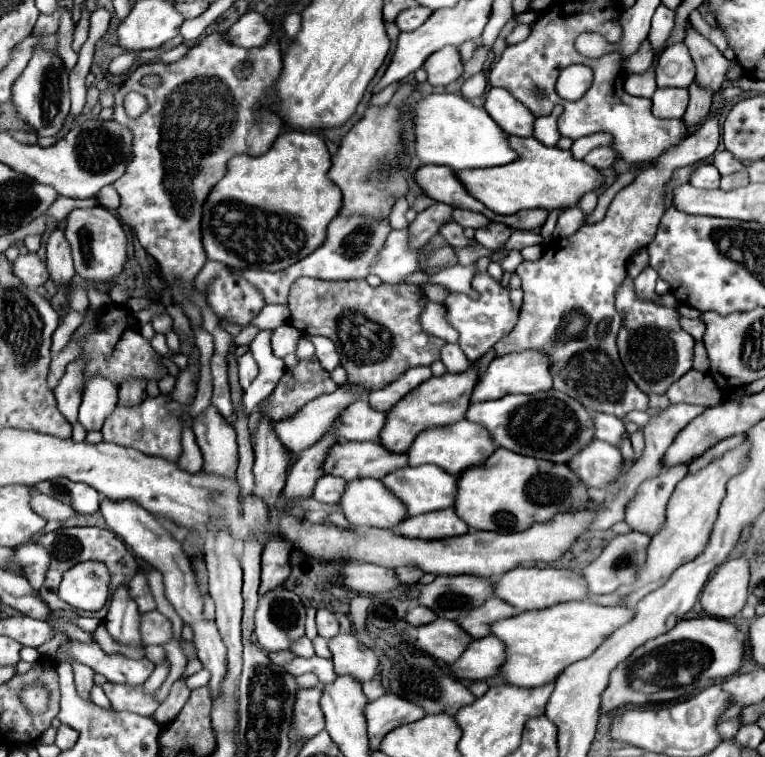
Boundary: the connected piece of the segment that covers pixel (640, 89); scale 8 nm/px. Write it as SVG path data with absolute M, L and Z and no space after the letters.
M656 53L653 58L651 69L647 69L645 73L639 75L627 75L625 77L625 91L629 95L637 95L637 97L651 97L657 89L655 85L655 65L659 60L661 53Z

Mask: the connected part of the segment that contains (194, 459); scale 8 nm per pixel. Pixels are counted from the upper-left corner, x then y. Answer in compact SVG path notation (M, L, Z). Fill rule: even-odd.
M183 425L183 455L179 457L177 465L189 473L199 473L203 467L202 453L195 445L193 431L187 425Z

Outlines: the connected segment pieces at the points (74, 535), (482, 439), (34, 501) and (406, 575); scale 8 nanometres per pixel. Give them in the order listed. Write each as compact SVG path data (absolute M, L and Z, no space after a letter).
M71 527L71 529L57 529L53 533L47 533L43 537L39 537L37 541L41 547L47 549L49 557L51 557L51 565L47 569L47 575L45 575L45 583L43 587L39 589L39 595L41 599L47 603L47 607L51 611L61 611L61 609L69 609L69 605L65 601L59 599L57 595L57 589L59 589L59 583L61 583L61 577L65 571L69 571L73 565L77 563L83 563L83 561L99 561L99 563L105 563L109 573L111 573L111 589L115 589L117 585L121 583L127 583L135 571L139 569L137 565L137 559L129 553L129 549L125 547L125 543L113 533L113 531L107 531L107 529L99 529L99 527Z
M463 419L463 421L447 425L447 427L433 427L433 429L423 431L415 439L411 449L407 451L407 457L409 457L411 467L433 463L433 465L445 469L447 473L459 477L465 469L481 465L495 449L497 449L497 445L493 445L493 437L489 437L489 431L483 425Z
M37 491L31 493L31 507L35 513L45 517L47 521L67 521L67 519L75 517L71 505L65 505L53 497L45 497Z
M417 565L401 567L401 569L395 569L395 571L397 571L401 583L405 583L405 585L413 585L413 583L417 583L425 575L425 573L421 573L421 569L417 569Z

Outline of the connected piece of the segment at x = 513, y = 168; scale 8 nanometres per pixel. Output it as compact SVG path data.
M509 137L509 141L519 153L517 161L493 169L467 169L457 173L467 191L495 213L511 215L523 209L567 209L577 205L585 193L597 191L605 183L599 169L593 169L585 161L573 159L571 151L545 147L533 137Z

